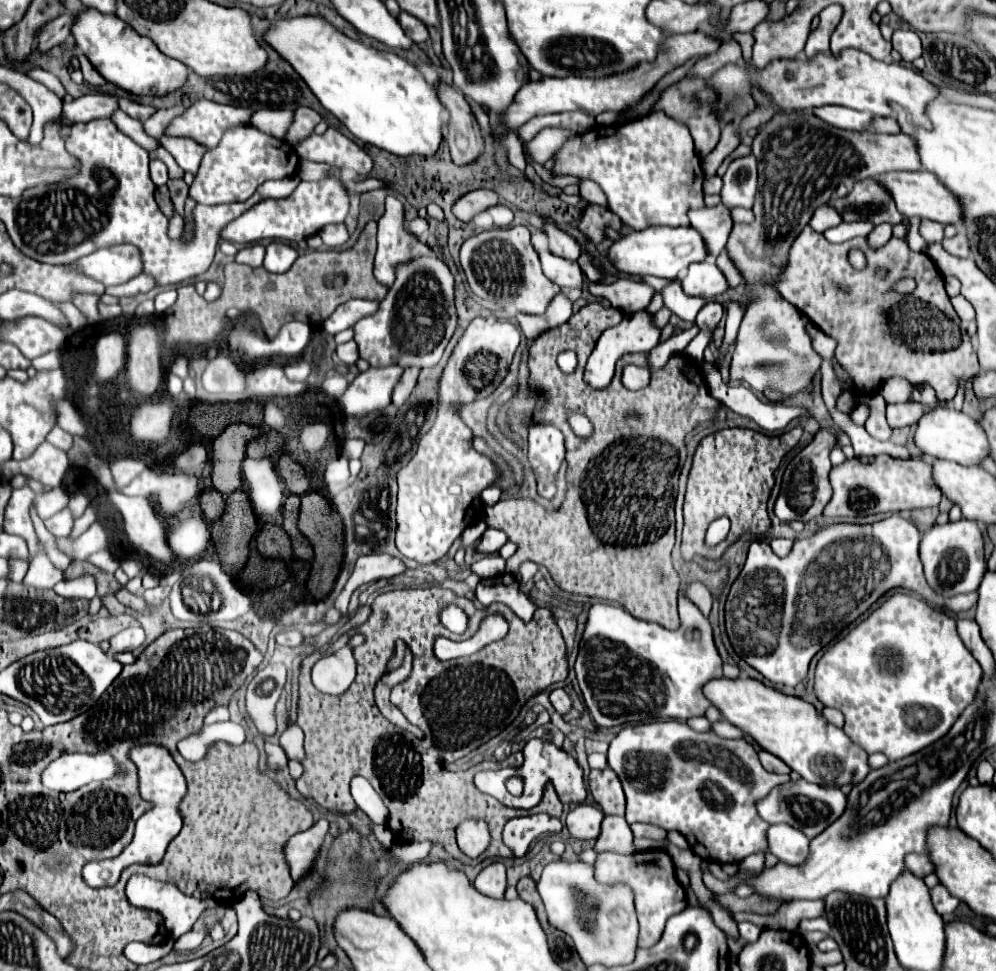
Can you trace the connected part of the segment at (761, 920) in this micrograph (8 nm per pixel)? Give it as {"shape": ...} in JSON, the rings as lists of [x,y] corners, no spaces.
{"shape":[[[818,899],[818,901],[790,901],[790,903],[784,903],[772,915],[758,915],[756,925],[762,929],[794,931],[802,919],[822,917],[824,913],[826,913],[826,907],[824,907],[822,899]]]}

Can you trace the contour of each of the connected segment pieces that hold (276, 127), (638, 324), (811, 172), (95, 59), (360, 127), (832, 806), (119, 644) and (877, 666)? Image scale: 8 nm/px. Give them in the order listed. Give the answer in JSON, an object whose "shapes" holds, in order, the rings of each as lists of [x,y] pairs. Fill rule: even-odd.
{"shapes":[[[[258,109],[252,115],[252,121],[260,131],[276,137],[285,139],[286,132],[294,121],[294,111],[286,109]]],[[[638,311],[638,313],[630,313],[628,317],[624,317],[624,321],[612,329],[606,329],[602,333],[602,337],[598,339],[594,351],[592,351],[588,363],[585,367],[584,381],[591,387],[604,387],[608,385],[608,381],[612,379],[615,373],[616,361],[624,355],[624,353],[638,353],[638,351],[650,351],[660,343],[660,327],[656,327],[654,317],[648,311]]],[[[790,111],[790,113],[780,113],[780,115],[776,115],[776,117],[772,117],[772,119],[770,119],[770,121],[768,121],[768,123],[766,123],[766,127],[764,127],[764,129],[762,129],[762,131],[760,131],[760,133],[758,133],[758,135],[756,135],[756,137],[754,137],[754,143],[752,143],[752,153],[754,153],[754,155],[756,155],[756,159],[758,159],[758,193],[756,193],[756,203],[754,203],[754,215],[756,215],[756,219],[754,219],[754,221],[752,221],[752,223],[748,223],[748,225],[744,225],[744,223],[736,223],[736,225],[734,225],[734,227],[732,227],[732,233],[730,233],[730,239],[728,239],[728,245],[726,245],[726,249],[728,249],[728,253],[730,253],[730,257],[732,257],[732,261],[734,261],[734,263],[736,263],[736,267],[738,267],[738,269],[740,269],[740,271],[742,271],[742,275],[744,275],[744,279],[746,279],[746,285],[748,285],[748,289],[750,289],[750,291],[752,291],[752,297],[750,297],[750,301],[748,301],[748,303],[746,303],[746,313],[744,313],[744,319],[742,319],[742,325],[740,325],[740,331],[738,331],[738,341],[736,341],[736,351],[734,351],[734,357],[732,357],[732,367],[730,367],[730,380],[742,380],[742,381],[744,381],[744,383],[746,383],[746,385],[750,385],[750,387],[752,387],[752,389],[754,389],[754,391],[764,391],[764,389],[766,389],[766,387],[774,387],[774,389],[776,389],[776,390],[777,390],[777,391],[779,391],[779,392],[781,392],[781,393],[783,393],[783,394],[785,394],[785,395],[796,395],[796,394],[798,394],[798,393],[800,393],[800,391],[805,391],[805,390],[808,390],[808,391],[810,391],[810,392],[813,392],[813,390],[815,390],[815,393],[816,393],[816,389],[814,389],[814,386],[812,386],[812,385],[810,385],[810,383],[812,383],[812,381],[810,381],[810,379],[812,379],[812,377],[814,377],[814,375],[816,375],[816,373],[818,373],[818,369],[820,369],[820,363],[822,363],[822,357],[820,357],[820,355],[816,355],[816,353],[814,353],[814,349],[812,349],[812,339],[810,339],[810,335],[808,335],[808,331],[806,331],[806,323],[808,323],[808,319],[804,319],[804,315],[802,315],[802,313],[800,313],[800,311],[798,311],[798,309],[796,309],[796,307],[794,307],[794,305],[790,305],[790,303],[788,303],[788,301],[784,301],[784,299],[782,299],[782,297],[780,297],[780,293],[776,293],[776,289],[772,289],[772,285],[770,285],[770,283],[772,283],[772,277],[776,277],[776,273],[780,273],[780,265],[784,265],[784,253],[788,253],[788,245],[792,245],[792,241],[794,241],[794,239],[796,239],[796,235],[800,235],[800,229],[804,229],[804,227],[806,227],[806,225],[808,225],[808,221],[810,221],[810,217],[812,217],[812,213],[814,213],[814,209],[818,209],[818,207],[822,207],[822,205],[826,205],[826,203],[828,203],[828,199],[830,199],[830,195],[832,195],[832,193],[834,193],[834,189],[836,189],[836,187],[838,187],[838,183],[846,183],[846,185],[852,185],[852,183],[854,183],[854,181],[858,181],[858,179],[862,179],[862,177],[878,177],[878,175],[882,175],[882,173],[890,173],[890,171],[922,171],[922,165],[920,165],[920,155],[918,155],[918,147],[916,147],[916,141],[914,141],[914,139],[912,139],[912,137],[910,137],[910,135],[902,135],[902,133],[900,133],[900,135],[882,135],[882,133],[852,133],[852,131],[842,131],[842,129],[832,129],[832,127],[828,127],[828,125],[826,125],[826,123],[824,123],[824,121],[820,121],[820,119],[818,119],[818,117],[814,117],[814,115],[812,115],[812,113],[810,113],[810,111]],[[772,365],[779,365],[779,366],[780,366],[780,368],[777,368],[777,369],[776,369],[776,370],[772,370],[772,369],[770,369],[770,367],[772,367]]],[[[96,9],[78,13],[76,25],[72,27],[72,37],[76,39],[78,49],[88,57],[88,61],[106,81],[132,95],[166,97],[180,89],[188,79],[190,71],[186,65],[164,57],[164,53],[160,53],[160,49],[148,37],[138,35],[118,17],[104,17],[102,13],[96,13]]],[[[294,17],[286,21],[276,21],[268,31],[266,41],[304,77],[306,85],[318,97],[322,107],[338,117],[352,135],[370,143],[374,147],[386,149],[394,155],[424,155],[432,157],[442,139],[444,139],[444,111],[438,97],[438,87],[428,83],[418,67],[394,51],[378,51],[374,47],[366,47],[360,41],[348,39],[342,31],[332,27],[320,17]]],[[[800,779],[796,783],[792,783],[792,781],[784,783],[778,789],[774,789],[770,795],[766,795],[764,799],[756,801],[756,811],[770,825],[788,823],[788,825],[804,831],[808,839],[814,839],[828,825],[832,825],[832,821],[836,821],[836,817],[840,817],[840,813],[844,811],[844,805],[846,805],[846,795],[838,787],[820,787],[820,785],[806,783],[804,779]]],[[[140,625],[136,627],[128,627],[124,631],[120,631],[118,635],[114,635],[110,639],[110,645],[112,645],[112,651],[118,653],[118,651],[134,651],[136,647],[140,647],[146,639],[146,633]]],[[[896,593],[822,655],[816,667],[814,691],[826,707],[834,707],[844,713],[844,731],[856,745],[860,745],[866,753],[884,753],[890,761],[898,761],[944,737],[964,709],[974,703],[980,681],[980,663],[972,657],[972,653],[968,653],[968,649],[964,649],[956,631],[956,619],[930,607],[918,597]],[[914,705],[936,709],[938,723],[928,731],[910,729],[906,723],[906,709]]]]}

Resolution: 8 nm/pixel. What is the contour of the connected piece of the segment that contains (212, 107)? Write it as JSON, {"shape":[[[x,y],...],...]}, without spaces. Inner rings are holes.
{"shape":[[[208,99],[194,101],[182,115],[174,117],[166,127],[168,137],[190,137],[204,147],[218,145],[222,131],[228,125],[248,123],[252,111],[236,109],[232,105],[212,103]]]}

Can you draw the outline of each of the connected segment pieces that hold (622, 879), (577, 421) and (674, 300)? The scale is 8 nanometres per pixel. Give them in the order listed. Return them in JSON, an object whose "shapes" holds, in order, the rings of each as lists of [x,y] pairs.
{"shapes":[[[[654,849],[654,851],[640,851],[632,857],[624,857],[618,853],[598,853],[596,861],[596,879],[604,883],[628,883],[634,891],[634,905],[636,905],[636,915],[640,923],[640,941],[638,947],[652,947],[656,941],[660,941],[664,933],[664,925],[668,917],[684,911],[686,903],[686,893],[682,885],[676,879],[674,873],[674,863],[666,855],[666,851]]],[[[568,411],[566,419],[568,419],[568,425],[572,427],[572,431],[574,431],[576,437],[588,439],[594,433],[594,427],[592,427],[592,423],[590,423],[590,419],[586,415],[576,413],[576,411]]],[[[670,281],[662,289],[662,299],[664,299],[664,307],[668,307],[674,315],[678,315],[684,321],[695,321],[700,307],[708,303],[708,299],[686,295],[678,281]]]]}

